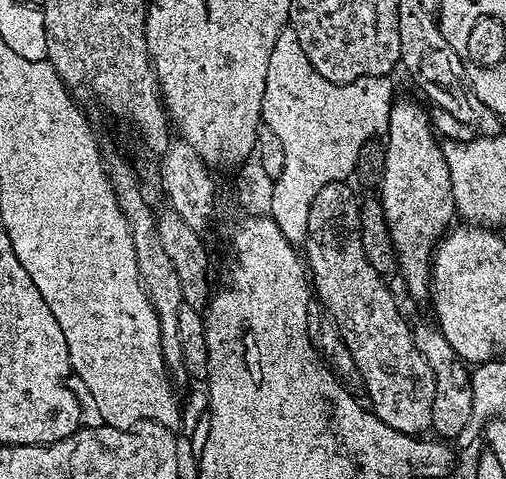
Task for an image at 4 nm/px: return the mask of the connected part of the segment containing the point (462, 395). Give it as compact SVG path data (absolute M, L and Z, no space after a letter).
M433 324L414 325L412 329L416 351L424 355L428 367L432 367L434 372L434 382L436 391L434 392L434 402L428 414L428 422L435 429L437 436L442 439L458 437L465 429L471 428L472 419L472 387L470 386L471 370L467 368L461 357L452 351L448 339Z

